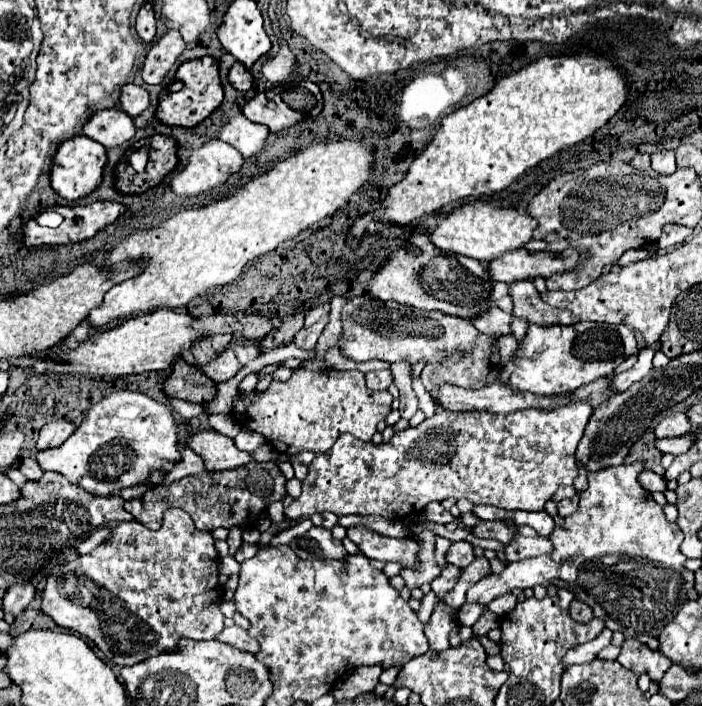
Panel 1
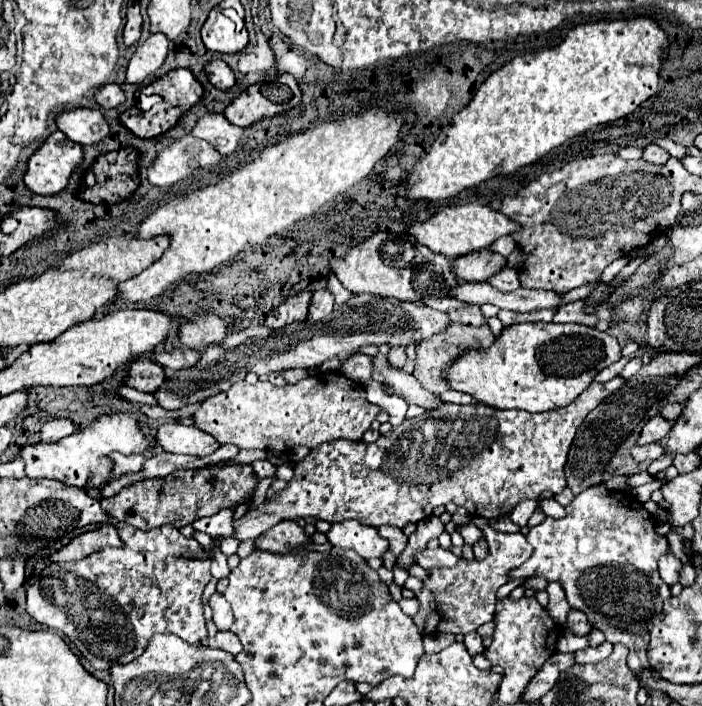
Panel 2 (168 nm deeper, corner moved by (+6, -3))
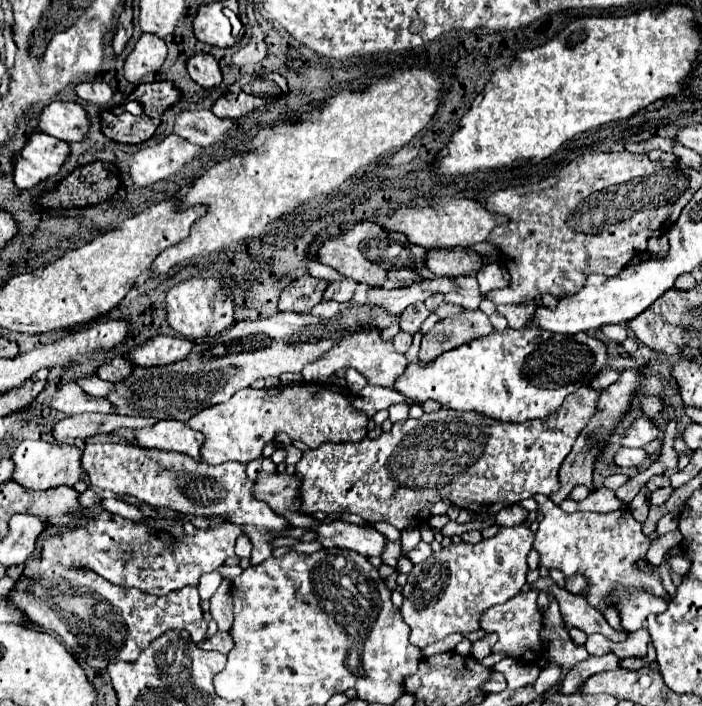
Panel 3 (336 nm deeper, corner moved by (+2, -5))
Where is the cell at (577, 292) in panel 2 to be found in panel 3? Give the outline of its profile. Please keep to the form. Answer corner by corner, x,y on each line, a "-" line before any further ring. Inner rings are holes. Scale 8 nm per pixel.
508,304
508,306
498,306
496,308
500,314
506,316
510,328
526,328
526,322
534,314
536,306
524,306
524,304

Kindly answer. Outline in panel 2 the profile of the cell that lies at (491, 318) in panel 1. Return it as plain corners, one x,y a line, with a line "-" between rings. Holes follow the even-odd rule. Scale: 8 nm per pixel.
468,306
464,310
450,310
450,320
460,322
460,324
470,324
470,326
482,326
486,324
486,316
482,314
480,306

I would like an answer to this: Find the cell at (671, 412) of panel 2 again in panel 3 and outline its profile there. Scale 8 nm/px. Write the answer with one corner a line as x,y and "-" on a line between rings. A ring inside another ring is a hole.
650,394
642,396
642,412
644,412
648,418
658,416
658,412
660,412
662,408
664,408
662,398
658,398
658,396
650,396

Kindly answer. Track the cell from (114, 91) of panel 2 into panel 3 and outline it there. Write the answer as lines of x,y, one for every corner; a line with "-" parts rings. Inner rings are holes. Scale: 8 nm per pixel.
80,82
74,86
74,94
92,104
108,104
112,100
112,90
106,82

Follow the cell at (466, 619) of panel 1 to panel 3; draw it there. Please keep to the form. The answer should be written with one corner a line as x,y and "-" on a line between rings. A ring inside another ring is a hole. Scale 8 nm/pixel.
518,524
500,528
494,538
478,544
450,544
448,548
434,552
428,562
414,566
402,588
404,602
400,608
404,622
410,626
410,642
424,648
452,632
468,634
478,630
480,614
484,610
520,594
520,588
526,584
526,556
532,550
532,542
534,532
524,524

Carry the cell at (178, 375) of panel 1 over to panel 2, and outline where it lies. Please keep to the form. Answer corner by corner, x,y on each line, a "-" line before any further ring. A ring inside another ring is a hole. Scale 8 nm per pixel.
140,358
130,364
130,376
124,380
140,392
156,392
164,382
164,368
150,358

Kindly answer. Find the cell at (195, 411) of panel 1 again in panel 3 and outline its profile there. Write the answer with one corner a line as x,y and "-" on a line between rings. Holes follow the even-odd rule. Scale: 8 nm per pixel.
96,376
89,378
80,378
76,383
88,394
95,397
103,397
114,391
114,384
109,381
103,381

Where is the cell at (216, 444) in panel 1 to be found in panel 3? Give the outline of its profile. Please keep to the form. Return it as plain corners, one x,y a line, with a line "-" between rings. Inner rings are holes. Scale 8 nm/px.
158,420
152,426
138,428
138,430
134,430
134,438
136,438
138,446
176,450
176,452
184,452
196,460
202,460
200,446
204,442
204,436
178,420

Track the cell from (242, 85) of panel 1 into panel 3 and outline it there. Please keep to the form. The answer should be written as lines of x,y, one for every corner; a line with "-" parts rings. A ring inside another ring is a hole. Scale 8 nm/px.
194,54
186,60
186,70
190,74
190,78
204,86
204,88
212,88
216,84
220,84
222,74
220,74
220,66
218,62
210,56
210,54

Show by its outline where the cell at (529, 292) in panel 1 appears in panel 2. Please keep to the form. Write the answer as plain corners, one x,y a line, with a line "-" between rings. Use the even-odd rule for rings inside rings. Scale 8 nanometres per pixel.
504,268
502,272
498,272
496,276
492,276
488,280
494,288
498,288
500,292
512,292
520,288
520,278
518,278
518,270
514,268

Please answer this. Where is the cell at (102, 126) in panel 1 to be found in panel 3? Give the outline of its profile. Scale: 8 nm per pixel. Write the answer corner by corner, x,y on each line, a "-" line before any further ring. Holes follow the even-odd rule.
50,102
40,112
38,128
64,142
80,142
88,132
86,110
76,102

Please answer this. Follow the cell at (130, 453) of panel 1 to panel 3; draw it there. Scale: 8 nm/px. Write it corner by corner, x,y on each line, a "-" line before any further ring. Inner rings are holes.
24,440
16,446
16,450
12,454
12,460
16,464
12,480
20,482
20,486
24,486
28,490
48,490
48,488
56,488
60,484
74,486
82,474
80,458
82,458
82,452
76,446

